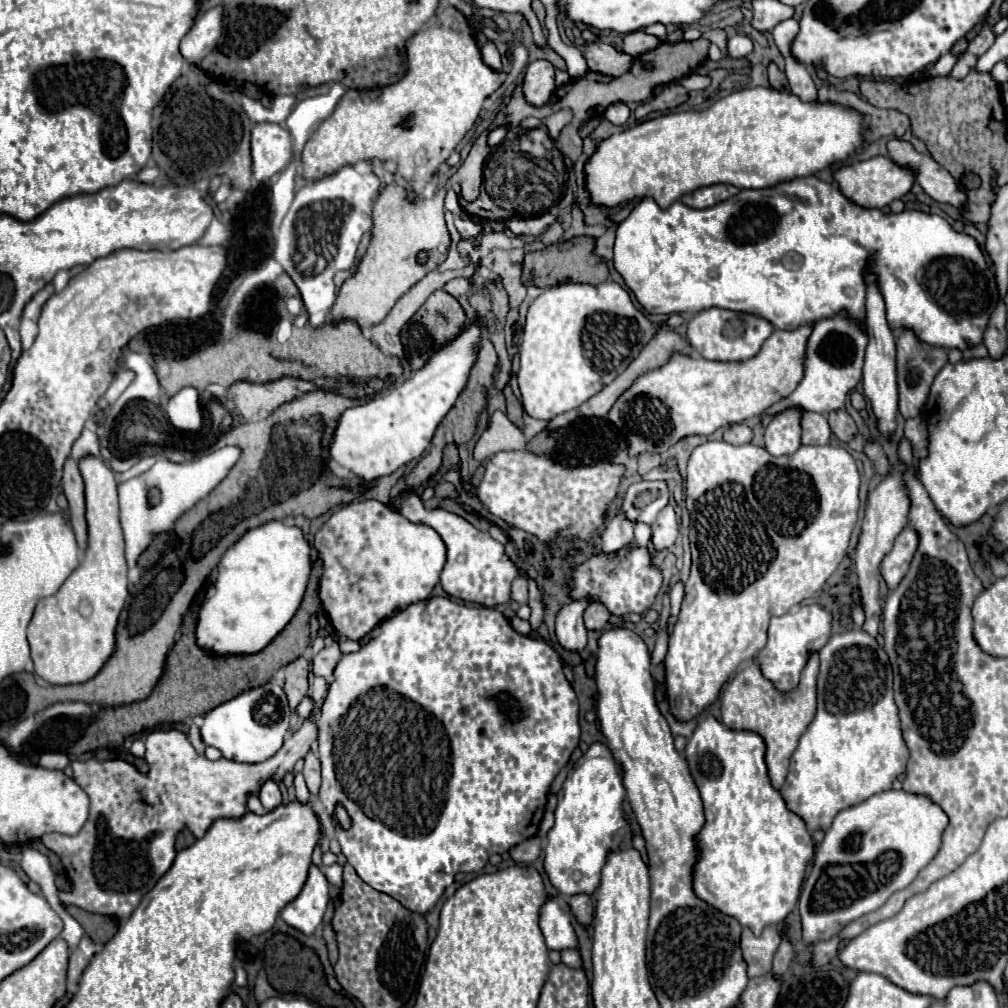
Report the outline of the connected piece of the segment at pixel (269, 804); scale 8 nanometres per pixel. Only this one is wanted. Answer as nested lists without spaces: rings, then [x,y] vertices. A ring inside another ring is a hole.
[[[272,779],[264,781],[264,783],[260,785],[258,799],[262,801],[264,809],[274,809],[276,805],[280,805],[280,803],[282,803],[282,793],[280,793],[280,789],[278,789],[278,783],[272,781]]]

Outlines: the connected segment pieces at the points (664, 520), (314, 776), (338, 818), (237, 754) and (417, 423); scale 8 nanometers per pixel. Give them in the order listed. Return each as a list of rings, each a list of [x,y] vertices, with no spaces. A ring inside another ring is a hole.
[[[666,505],[658,519],[652,523],[652,543],[654,549],[668,549],[678,535],[678,521],[676,521],[676,513],[672,505]]]
[[[310,751],[306,757],[304,757],[304,779],[306,779],[306,785],[310,789],[310,795],[316,797],[318,795],[318,789],[320,789],[320,761],[316,757],[314,751]]]
[[[336,805],[332,819],[334,819],[342,829],[350,829],[350,825],[352,825],[352,819],[350,819],[350,815],[346,813],[346,809],[344,809],[342,805]]]
[[[268,681],[266,685],[248,689],[234,699],[220,703],[212,711],[204,713],[202,719],[200,735],[206,745],[220,749],[222,755],[232,761],[262,763],[280,749],[284,735],[288,733],[290,709],[288,699],[284,697],[284,689]]]
[[[480,317],[466,319],[464,329],[450,343],[442,345],[426,365],[400,387],[388,391],[384,397],[374,397],[368,403],[344,411],[330,447],[332,459],[354,471],[364,483],[372,483],[412,459],[418,459],[430,445],[436,427],[466,387],[484,335],[486,327]]]

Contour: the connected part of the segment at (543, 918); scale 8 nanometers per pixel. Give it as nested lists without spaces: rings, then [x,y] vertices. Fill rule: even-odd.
[[[550,897],[544,903],[540,915],[540,929],[546,937],[548,949],[578,949],[578,939],[572,927],[572,915],[566,897]]]

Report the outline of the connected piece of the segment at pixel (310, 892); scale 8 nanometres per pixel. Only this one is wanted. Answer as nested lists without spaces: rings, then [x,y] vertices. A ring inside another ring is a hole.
[[[312,865],[304,889],[292,903],[282,909],[280,917],[304,935],[314,935],[322,927],[322,919],[328,907],[328,891],[330,887],[324,873]]]

